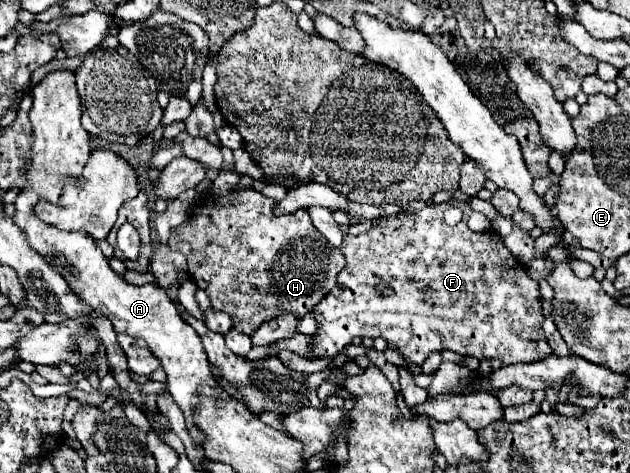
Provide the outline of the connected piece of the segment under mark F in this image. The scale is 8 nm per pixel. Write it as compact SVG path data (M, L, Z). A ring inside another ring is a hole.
M448 202L448 204L432 204L432 206L426 206L422 208L420 212L412 214L398 214L394 218L380 218L368 232L362 232L358 236L354 234L346 234L344 236L344 242L340 246L340 252L344 254L346 258L346 266L344 270L338 274L336 278L336 286L330 290L330 294L326 294L320 304L316 304L314 308L314 318L318 320L318 332L314 334L314 344L312 344L312 352L320 358L330 358L330 356L336 356L340 354L340 350L344 346L348 346L352 342L352 338L360 336L360 338L378 338L382 336L386 342L392 342L398 346L400 354L404 358L408 358L410 362L414 364L420 364L430 356L430 352L440 352L440 350L452 350L452 352L458 352L462 356L472 356L472 358L478 358L478 360L484 360L484 358L498 358L504 366L508 364L518 364L518 362L538 362L538 360L544 360L548 356L552 356L552 348L550 344L546 342L546 336L542 332L542 320L544 320L544 314L542 314L542 302L540 302L540 286L538 282L534 282L528 272L524 270L524 266L518 262L518 258L506 248L506 244L502 242L500 234L498 232L472 232L468 228L468 216L470 216L472 208L466 204L466 202ZM446 206L458 206L464 216L462 220L456 224L456 226L448 226L444 222L444 210Z

